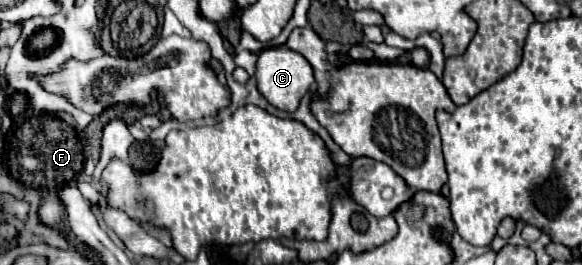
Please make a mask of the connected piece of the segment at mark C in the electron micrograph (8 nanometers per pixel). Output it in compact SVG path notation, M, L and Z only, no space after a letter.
M278 46L278 48L270 48L270 50L260 52L258 64L256 64L256 80L258 80L258 90L262 92L262 96L274 108L284 110L284 112L294 112L298 108L302 96L316 82L310 62L302 54L298 54L286 46Z

